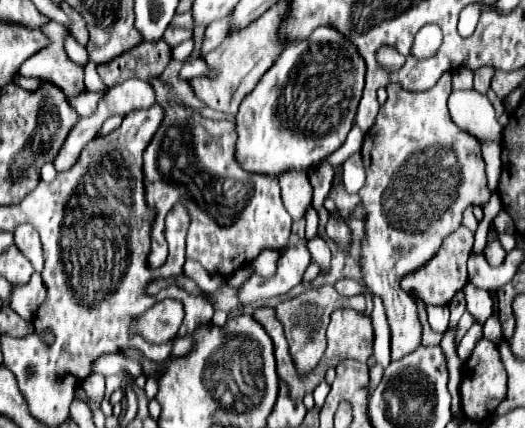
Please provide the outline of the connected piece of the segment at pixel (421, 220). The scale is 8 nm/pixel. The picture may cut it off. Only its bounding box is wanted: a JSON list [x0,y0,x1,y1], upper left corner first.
[355,73,491,361]

